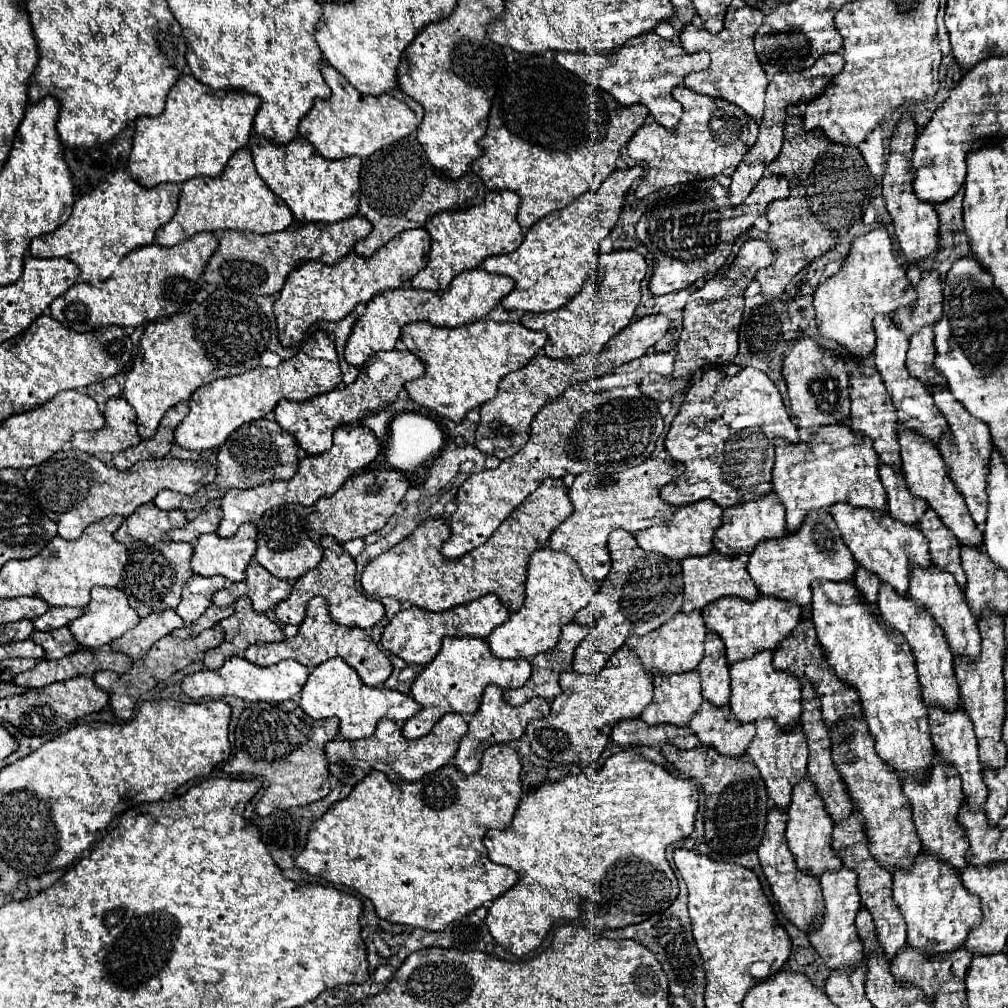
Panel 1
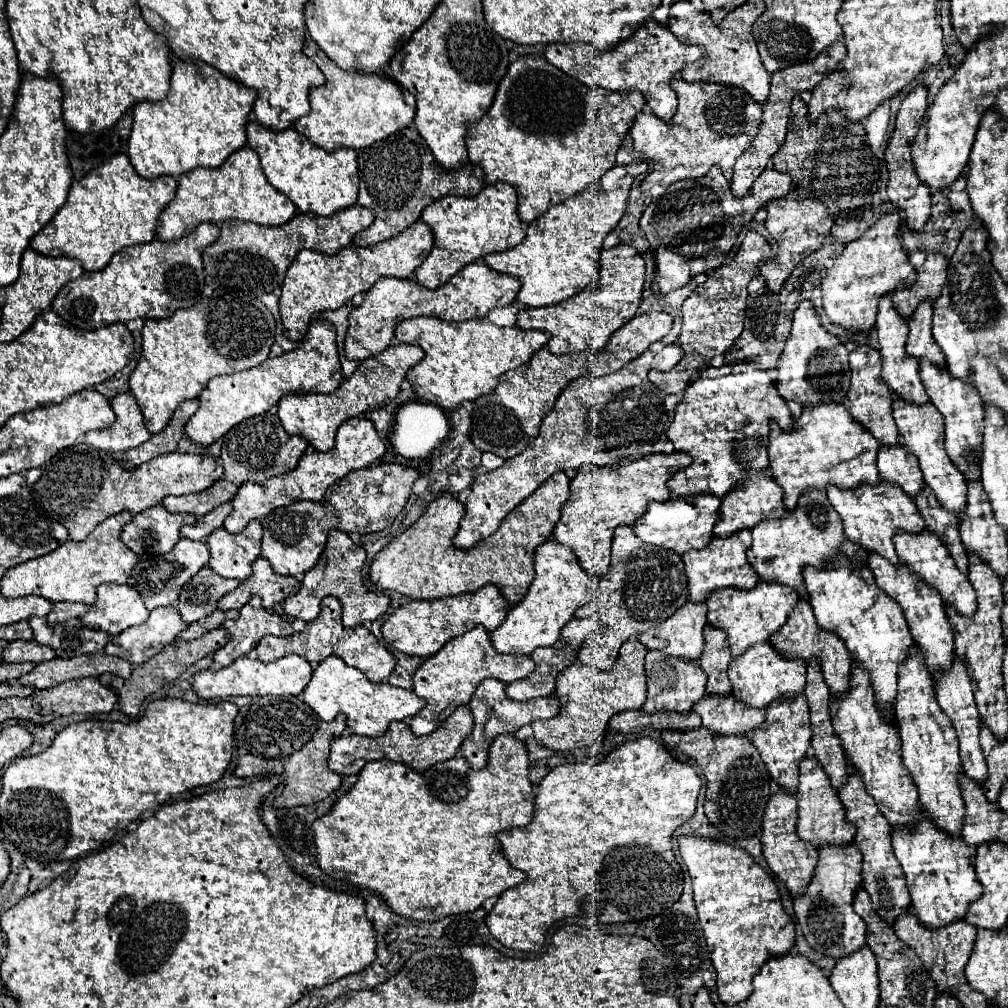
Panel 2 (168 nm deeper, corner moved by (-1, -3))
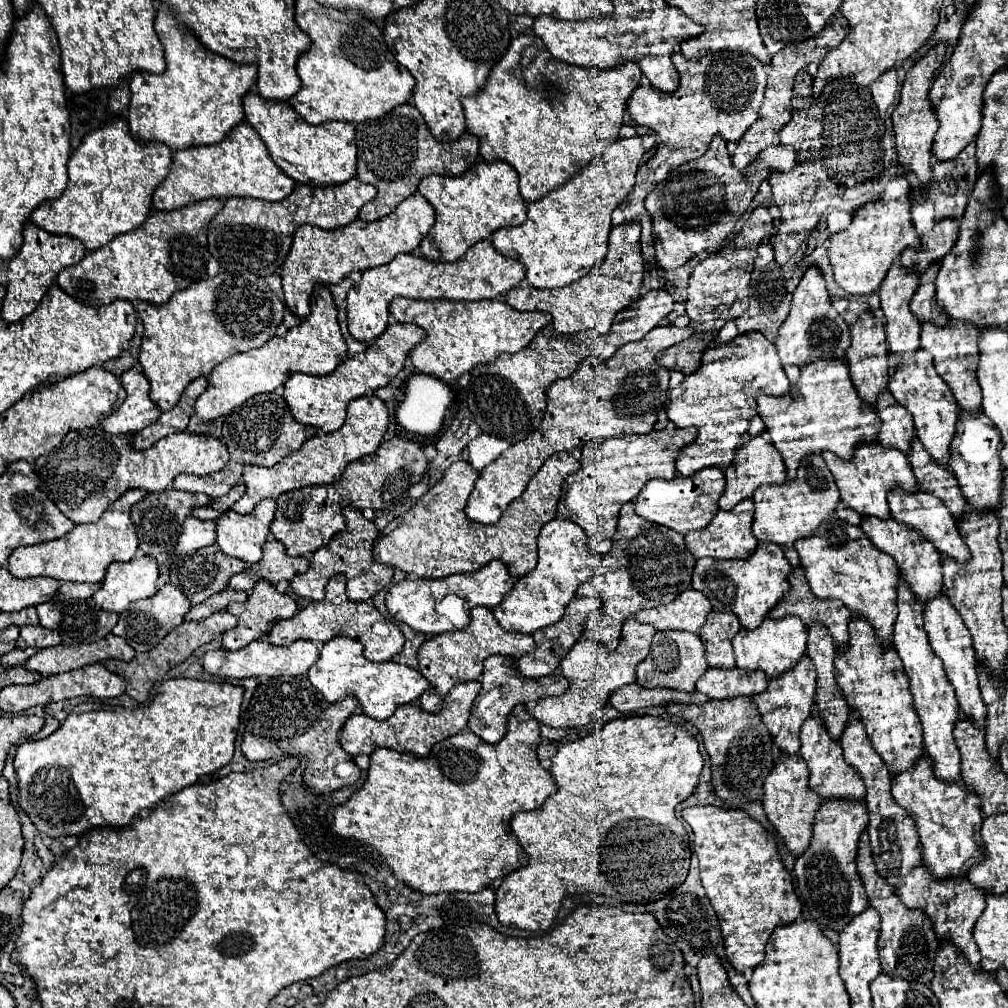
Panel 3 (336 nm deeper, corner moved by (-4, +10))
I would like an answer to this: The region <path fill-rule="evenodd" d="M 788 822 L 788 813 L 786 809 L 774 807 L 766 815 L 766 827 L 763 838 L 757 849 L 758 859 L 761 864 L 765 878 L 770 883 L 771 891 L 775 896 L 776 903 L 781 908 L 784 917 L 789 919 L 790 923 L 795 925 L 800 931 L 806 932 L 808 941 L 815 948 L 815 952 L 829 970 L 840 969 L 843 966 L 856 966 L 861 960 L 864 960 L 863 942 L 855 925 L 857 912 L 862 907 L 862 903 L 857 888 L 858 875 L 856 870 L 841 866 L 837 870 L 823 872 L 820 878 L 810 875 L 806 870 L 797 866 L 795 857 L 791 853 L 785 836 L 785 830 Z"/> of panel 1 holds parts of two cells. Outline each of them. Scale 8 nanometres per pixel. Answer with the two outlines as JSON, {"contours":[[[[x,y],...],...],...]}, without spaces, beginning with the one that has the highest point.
{"contours":[[[[776,806],[768,811],[764,835],[761,838],[757,854],[765,878],[771,885],[771,891],[773,891],[776,903],[781,908],[780,911],[800,931],[808,932],[811,929],[818,928],[822,923],[821,914],[824,909],[822,889],[818,877],[810,875],[806,870],[797,866],[785,836],[787,822],[788,813],[786,809],[777,808]]],[[[841,866],[837,870],[823,872],[819,878],[824,909],[822,923],[818,928],[806,932],[808,941],[829,970],[840,969],[843,966],[856,966],[864,960],[863,942],[855,925],[857,912],[862,903],[857,888],[858,875],[856,870]]]]}

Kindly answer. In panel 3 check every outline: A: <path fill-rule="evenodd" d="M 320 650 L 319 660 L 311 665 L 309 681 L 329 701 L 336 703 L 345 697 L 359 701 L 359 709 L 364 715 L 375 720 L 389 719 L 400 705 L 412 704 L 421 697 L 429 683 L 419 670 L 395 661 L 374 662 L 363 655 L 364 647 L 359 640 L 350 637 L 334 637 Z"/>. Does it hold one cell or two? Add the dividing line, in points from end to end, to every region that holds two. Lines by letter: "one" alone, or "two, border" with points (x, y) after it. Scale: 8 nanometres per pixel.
A: one

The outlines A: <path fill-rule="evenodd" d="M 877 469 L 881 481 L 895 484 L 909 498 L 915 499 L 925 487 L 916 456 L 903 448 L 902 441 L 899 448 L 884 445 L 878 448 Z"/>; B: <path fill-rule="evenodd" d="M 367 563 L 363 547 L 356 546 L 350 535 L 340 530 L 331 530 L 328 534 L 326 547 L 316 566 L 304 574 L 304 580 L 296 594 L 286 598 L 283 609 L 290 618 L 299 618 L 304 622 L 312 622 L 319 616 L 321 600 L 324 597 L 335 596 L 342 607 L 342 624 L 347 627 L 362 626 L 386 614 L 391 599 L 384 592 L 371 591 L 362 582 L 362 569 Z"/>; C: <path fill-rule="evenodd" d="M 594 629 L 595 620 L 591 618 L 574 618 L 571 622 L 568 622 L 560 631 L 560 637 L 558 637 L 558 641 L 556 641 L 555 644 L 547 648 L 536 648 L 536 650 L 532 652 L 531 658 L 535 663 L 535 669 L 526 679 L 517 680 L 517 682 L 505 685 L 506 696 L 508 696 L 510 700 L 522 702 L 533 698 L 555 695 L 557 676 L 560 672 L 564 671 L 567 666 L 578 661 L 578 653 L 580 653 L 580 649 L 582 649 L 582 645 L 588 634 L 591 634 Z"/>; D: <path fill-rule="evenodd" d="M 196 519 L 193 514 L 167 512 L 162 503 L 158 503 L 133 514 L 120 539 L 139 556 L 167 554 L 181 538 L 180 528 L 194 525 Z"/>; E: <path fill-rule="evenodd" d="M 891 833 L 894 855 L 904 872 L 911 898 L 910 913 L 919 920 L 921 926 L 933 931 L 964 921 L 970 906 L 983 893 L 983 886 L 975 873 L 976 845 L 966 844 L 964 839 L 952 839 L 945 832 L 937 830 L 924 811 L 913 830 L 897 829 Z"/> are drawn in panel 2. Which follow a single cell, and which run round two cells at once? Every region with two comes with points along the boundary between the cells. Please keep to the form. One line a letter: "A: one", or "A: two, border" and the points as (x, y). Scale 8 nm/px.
A: one
B: one
C: one
D: one
E: one

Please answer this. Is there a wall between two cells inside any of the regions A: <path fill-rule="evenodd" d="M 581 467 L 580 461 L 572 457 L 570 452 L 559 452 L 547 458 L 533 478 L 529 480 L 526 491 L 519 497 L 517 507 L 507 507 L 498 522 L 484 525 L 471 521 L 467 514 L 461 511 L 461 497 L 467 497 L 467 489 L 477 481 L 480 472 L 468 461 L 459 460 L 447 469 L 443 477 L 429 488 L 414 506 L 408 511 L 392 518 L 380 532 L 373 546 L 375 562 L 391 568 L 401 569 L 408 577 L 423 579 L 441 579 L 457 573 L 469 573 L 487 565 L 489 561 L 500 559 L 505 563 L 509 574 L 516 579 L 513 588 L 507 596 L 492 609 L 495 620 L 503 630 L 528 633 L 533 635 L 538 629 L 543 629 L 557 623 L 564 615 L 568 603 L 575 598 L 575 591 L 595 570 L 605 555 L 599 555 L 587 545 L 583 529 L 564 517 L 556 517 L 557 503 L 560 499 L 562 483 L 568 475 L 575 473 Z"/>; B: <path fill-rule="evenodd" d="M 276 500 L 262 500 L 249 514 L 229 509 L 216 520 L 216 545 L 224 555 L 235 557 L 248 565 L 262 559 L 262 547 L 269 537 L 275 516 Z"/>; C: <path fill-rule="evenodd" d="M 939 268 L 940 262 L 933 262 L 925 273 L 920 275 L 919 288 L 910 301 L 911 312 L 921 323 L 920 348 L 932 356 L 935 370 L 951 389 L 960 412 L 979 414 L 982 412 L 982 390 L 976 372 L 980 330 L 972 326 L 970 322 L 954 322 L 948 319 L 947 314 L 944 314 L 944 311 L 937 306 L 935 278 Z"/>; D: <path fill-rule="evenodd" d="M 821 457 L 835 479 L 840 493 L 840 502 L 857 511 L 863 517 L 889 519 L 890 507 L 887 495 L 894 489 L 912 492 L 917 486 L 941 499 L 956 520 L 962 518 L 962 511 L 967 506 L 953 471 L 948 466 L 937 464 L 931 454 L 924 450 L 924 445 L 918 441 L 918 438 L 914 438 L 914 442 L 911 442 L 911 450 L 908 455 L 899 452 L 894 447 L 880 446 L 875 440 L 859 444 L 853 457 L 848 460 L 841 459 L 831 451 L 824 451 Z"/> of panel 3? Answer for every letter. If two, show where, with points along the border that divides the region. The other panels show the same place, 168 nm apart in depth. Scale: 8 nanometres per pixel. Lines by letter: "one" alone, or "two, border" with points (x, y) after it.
A: two, border (555, 518), (549, 520), (540, 529), (537, 537), (536, 564), (531, 570), (516, 580)
B: one
C: two, border (949, 319), (942, 325), (930, 321), (921, 323)
D: two, border (907, 455), (912, 473), (918, 485)

